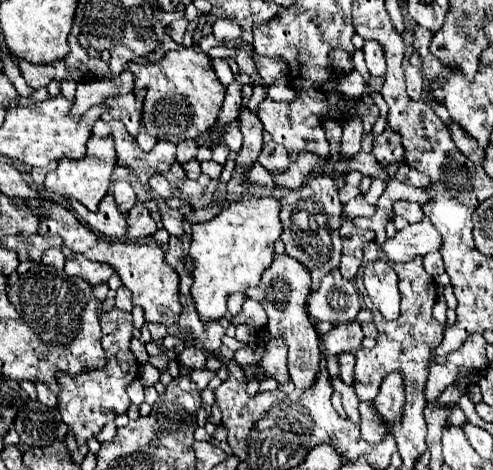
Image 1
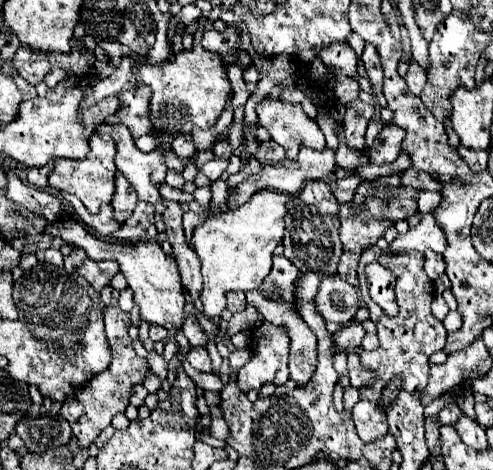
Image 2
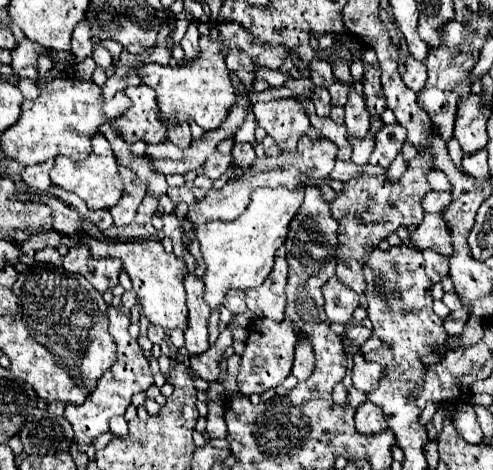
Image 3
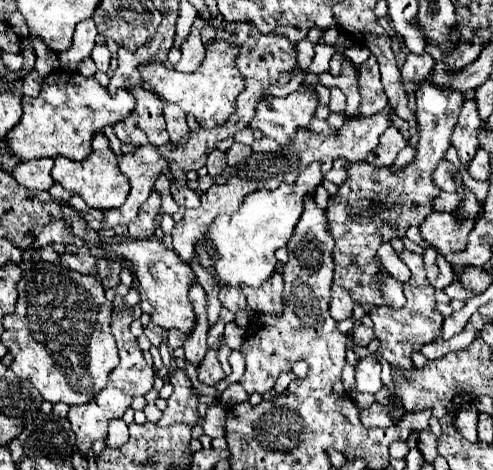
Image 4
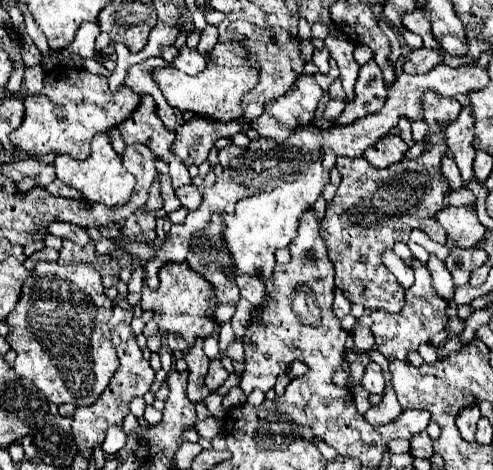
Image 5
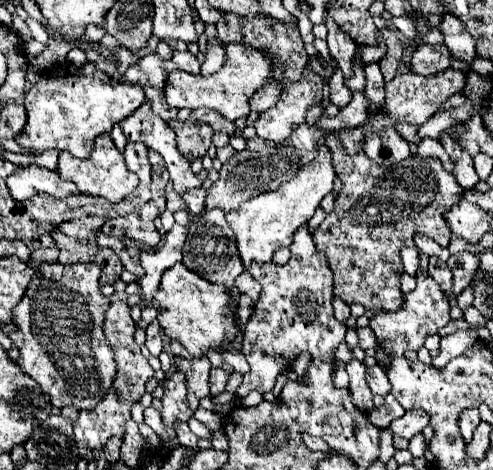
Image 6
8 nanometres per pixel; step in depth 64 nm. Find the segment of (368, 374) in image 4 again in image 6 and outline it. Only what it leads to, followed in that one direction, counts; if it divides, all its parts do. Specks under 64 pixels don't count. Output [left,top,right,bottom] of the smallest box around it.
[366,364,390,396]

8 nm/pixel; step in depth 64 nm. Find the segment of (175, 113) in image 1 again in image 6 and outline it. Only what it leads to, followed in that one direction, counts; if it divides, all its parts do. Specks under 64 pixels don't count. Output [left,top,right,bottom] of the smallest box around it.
[166,44,270,120]

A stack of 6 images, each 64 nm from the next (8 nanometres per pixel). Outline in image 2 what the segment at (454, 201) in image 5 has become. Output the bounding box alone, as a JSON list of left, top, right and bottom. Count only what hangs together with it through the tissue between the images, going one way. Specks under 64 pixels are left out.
[418,192,442,214]

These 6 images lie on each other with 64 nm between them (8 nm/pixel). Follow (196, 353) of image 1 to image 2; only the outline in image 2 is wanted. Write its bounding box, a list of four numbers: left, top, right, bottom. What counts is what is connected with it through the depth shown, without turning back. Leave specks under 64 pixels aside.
[186,348,212,372]

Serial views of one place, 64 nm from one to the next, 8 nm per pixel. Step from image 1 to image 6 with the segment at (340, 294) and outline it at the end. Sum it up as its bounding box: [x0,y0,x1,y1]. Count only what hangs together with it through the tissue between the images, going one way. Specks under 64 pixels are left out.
[334,298,350,322]

